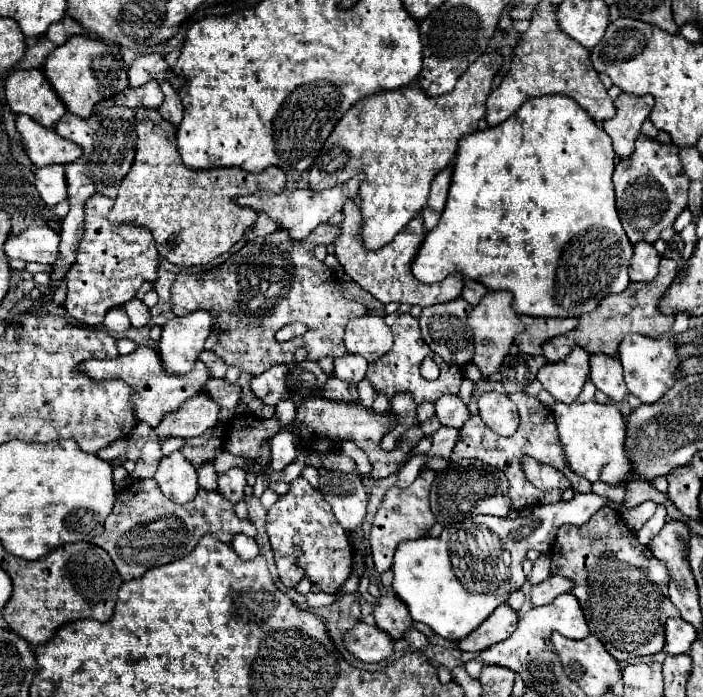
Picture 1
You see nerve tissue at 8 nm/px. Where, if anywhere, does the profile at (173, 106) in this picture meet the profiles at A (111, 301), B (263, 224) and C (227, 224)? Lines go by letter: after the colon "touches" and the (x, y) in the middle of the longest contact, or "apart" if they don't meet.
A: apart
B: apart
C: touches (164, 119)

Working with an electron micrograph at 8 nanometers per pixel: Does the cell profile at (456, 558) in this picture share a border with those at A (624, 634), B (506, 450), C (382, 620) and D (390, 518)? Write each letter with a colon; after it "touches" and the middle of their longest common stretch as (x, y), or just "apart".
A: touches (575, 525)
B: touches (546, 503)
C: touches (405, 605)
D: touches (400, 543)

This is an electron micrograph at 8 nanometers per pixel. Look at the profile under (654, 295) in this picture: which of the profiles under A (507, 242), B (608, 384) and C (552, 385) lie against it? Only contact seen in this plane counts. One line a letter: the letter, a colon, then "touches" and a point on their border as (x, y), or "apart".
A: touches (603, 298)
B: touches (604, 354)
C: touches (570, 352)

